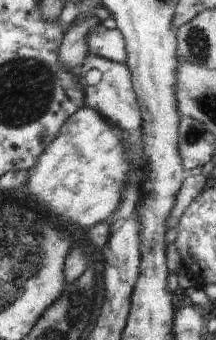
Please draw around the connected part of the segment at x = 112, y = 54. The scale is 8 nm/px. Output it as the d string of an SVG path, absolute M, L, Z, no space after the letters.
M103 25L92 26L86 38L88 54L106 58L107 60L125 65L126 48L122 34L117 30L108 30Z

